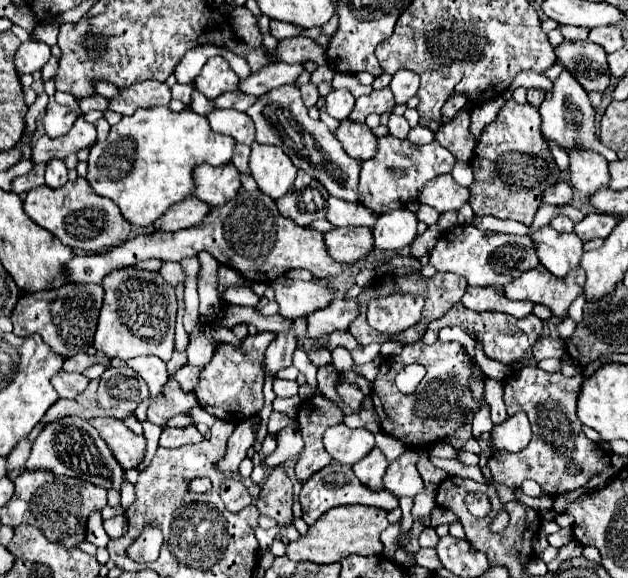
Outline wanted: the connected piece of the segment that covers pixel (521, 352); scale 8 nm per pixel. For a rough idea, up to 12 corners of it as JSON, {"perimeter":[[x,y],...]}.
{"perimeter":[[461,302],[431,322],[463,328],[503,364],[531,358],[543,332],[535,314],[471,312]]}

